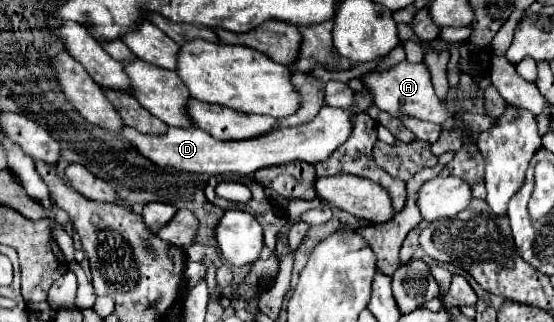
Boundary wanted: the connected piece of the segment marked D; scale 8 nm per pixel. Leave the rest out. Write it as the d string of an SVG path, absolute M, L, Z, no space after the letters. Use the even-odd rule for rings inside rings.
M366 90L356 92L354 110L324 106L318 112L318 116L308 124L302 124L296 128L272 130L272 132L266 132L262 136L248 138L248 140L222 142L222 140L214 140L212 136L208 136L208 132L202 132L198 128L174 128L174 126L168 126L166 134L160 134L160 136L142 134L130 126L124 126L120 134L124 136L124 140L128 140L136 148L140 156L154 162L160 168L174 168L174 170L198 172L198 174L210 174L210 176L216 176L216 174L250 176L262 166L278 166L292 160L302 160L310 164L316 164L318 160L326 160L326 156L330 156L330 152L334 152L334 148L338 148L338 144L342 144L346 136L350 134L352 112L366 112L370 104L372 100Z

